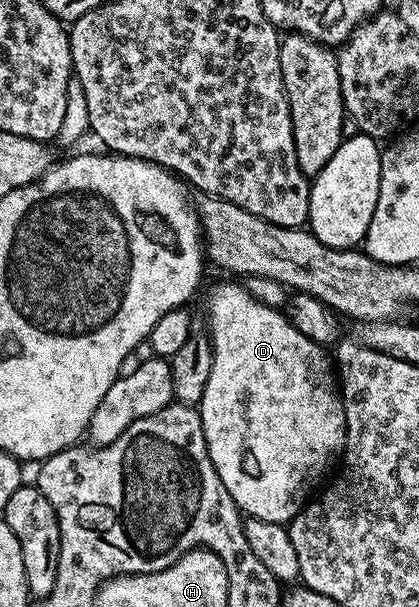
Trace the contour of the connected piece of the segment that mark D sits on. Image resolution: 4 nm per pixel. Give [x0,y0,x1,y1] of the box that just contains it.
[198,283,347,525]

